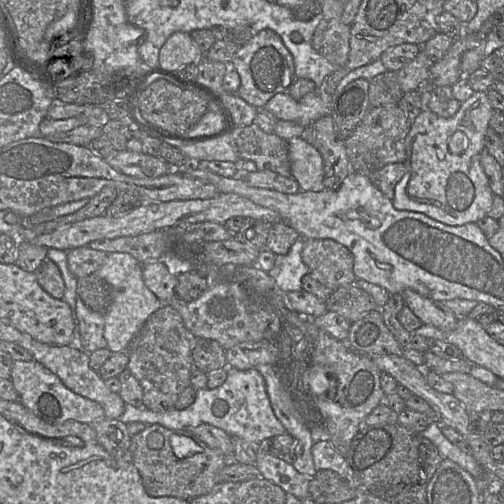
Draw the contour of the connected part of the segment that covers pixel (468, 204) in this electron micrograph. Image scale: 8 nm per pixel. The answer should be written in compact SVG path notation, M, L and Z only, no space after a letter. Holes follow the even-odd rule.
M474 91L472 96L461 103L457 113L451 118L441 117L427 108L423 108L413 116L410 131L406 138L406 172L395 186L392 204L397 210L419 212L450 226L476 223L492 208L493 197L488 177L485 174L480 157L485 150L485 135L494 109L488 99L487 92ZM456 132L464 134L467 147L461 154L449 151L449 138Z

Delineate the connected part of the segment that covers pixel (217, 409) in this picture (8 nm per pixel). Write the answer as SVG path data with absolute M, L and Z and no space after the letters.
M227 367L225 382L214 389L203 388L196 392L196 399L183 410L171 409L156 412L144 407L125 404L125 410L119 420L125 424L144 422L160 424L170 430L191 430L200 424L210 424L224 430L231 436L243 438L258 446L261 441L274 438L286 432L272 409L263 376L255 369L238 370Z

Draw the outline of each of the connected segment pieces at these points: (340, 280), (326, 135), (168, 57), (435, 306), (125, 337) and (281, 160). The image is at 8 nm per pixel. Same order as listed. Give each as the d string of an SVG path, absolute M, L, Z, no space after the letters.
M305 239L301 258L310 275L328 288L335 290L357 281L352 252L332 239Z
M327 114L305 127L300 138L314 146L321 154L325 188L337 190L352 170L345 140L337 136L332 116Z
M178 31L171 34L160 49L159 66L177 71L190 63L197 63L203 55L190 33Z
M410 289L402 292L402 298L423 324L443 331L451 331L457 326L459 317L444 305L445 301L431 300Z
M108 253L104 263L94 273L107 283L111 291L111 301L104 313L103 335L107 341L107 347L112 353L126 351L131 340L146 322L148 317L162 307L162 302L145 285L142 264L128 253Z
M256 123L238 126L229 134L240 159L254 162L258 171L270 170L287 178L292 177L288 141L264 132Z

